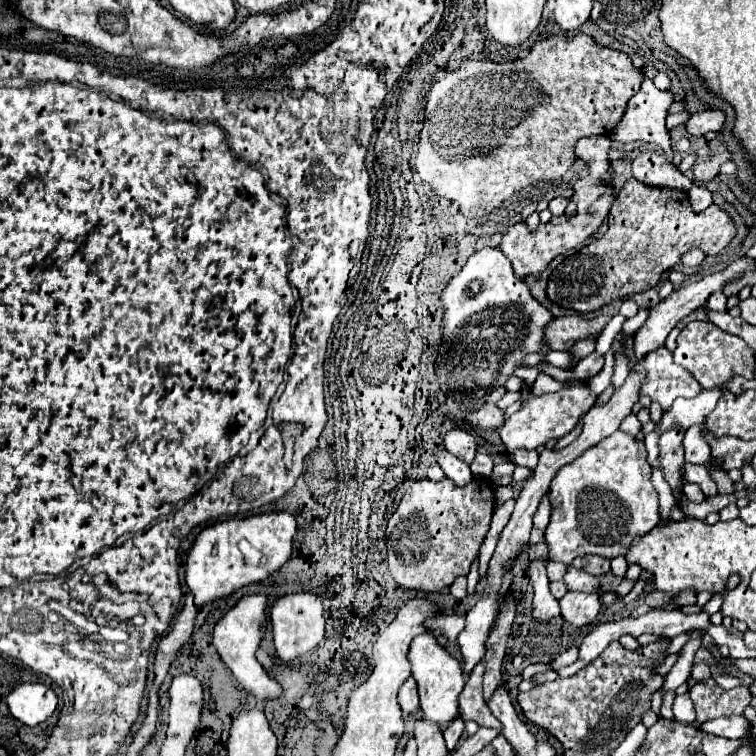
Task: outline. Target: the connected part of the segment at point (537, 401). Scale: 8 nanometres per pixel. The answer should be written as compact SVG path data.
M585 384L569 386L569 388L563 388L559 392L553 392L553 394L541 394L537 398L531 398L531 390L527 390L527 386L523 386L521 392L523 392L523 398L527 402L501 428L501 440L509 452L513 452L517 448L535 450L537 446L545 444L549 438L565 436L567 432L571 432L575 428L579 416L583 414L583 408L591 408L597 400Z

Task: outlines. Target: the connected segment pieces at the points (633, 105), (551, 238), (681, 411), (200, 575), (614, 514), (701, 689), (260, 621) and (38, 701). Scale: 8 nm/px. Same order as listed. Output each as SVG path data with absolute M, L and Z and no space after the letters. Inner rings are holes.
M645 78L641 90L629 100L623 120L609 134L609 138L617 142L645 140L661 146L663 152L673 150L671 134L665 128L665 116L671 104L673 104L673 92L657 90L653 82Z
M589 136L589 138L577 142L577 148L575 148L577 158L583 158L589 162L589 176L575 182L573 200L577 204L577 214L573 218L567 220L565 216L555 216L555 218L551 218L549 224L541 224L535 232L529 232L529 228L523 222L519 222L507 230L499 248L511 260L513 270L519 278L541 274L551 264L551 260L555 260L565 250L571 250L577 244L583 244L589 236L593 236L601 228L603 220L607 218L607 214L615 202L615 188L611 186L611 182L603 180L603 176L609 170L607 168L609 146L611 146L611 140L607 136Z
M715 388L715 390L703 390L695 398L677 398L673 406L667 412L663 412L663 418L657 424L657 432L663 434L671 428L681 428L685 432L693 424L701 424L701 420L705 420L705 416L715 408L719 396L721 394Z
M273 512L273 514L261 514L251 518L231 518L217 522L209 528L205 528L193 548L187 556L185 566L185 582L189 590L195 596L195 606L205 606L213 600L227 598L233 592L237 592L243 586L259 584L285 566L295 550L295 534L297 534L297 522L287 512ZM247 540L253 548L261 552L261 558L257 562L247 562L243 552L239 550L239 542Z
M611 434L597 446L585 450L585 454L581 454L575 462L563 466L553 478L549 498L553 516L545 530L545 540L549 546L549 558L563 564L571 564L583 554L597 554L607 560L625 556L631 542L649 534L659 522L659 500L655 488L651 486L651 466L647 462L645 444L623 434Z
M713 678L697 682L689 690L689 696L695 702L699 724L713 720L713 718L721 718L721 716L743 714L743 710L751 704L751 692L747 686L723 690Z
M263 594L245 596L215 624L213 630L213 646L217 648L221 660L229 666L241 688L253 694L259 702L267 702L281 696L281 686L277 684L277 680L273 680L269 672L261 666L261 662L255 658L255 652L259 650L263 640L263 626L267 622L265 608L267 608L267 598Z
M21 684L7 696L9 712L27 726L45 722L57 710L59 698L45 684Z

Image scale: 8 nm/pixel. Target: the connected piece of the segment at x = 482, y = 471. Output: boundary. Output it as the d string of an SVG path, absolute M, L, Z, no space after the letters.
M477 454L473 464L471 464L471 470L475 476L481 476L481 478L489 478L491 476L491 468L494 467L493 460L491 456L487 454Z

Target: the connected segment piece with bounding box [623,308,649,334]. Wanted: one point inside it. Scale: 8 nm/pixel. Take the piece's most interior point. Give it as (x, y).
(633, 324)

